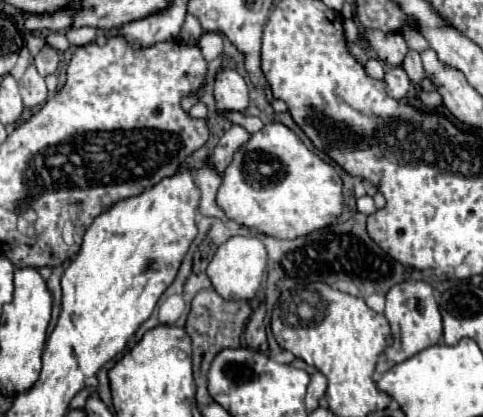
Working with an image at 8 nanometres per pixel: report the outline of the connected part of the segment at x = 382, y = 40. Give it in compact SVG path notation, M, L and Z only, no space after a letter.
M363 29L363 39L379 55L379 59L383 59L385 63L389 63L393 67L399 65L409 51L403 35L399 35L399 33L383 33L383 31L375 31L375 29L373 31Z

